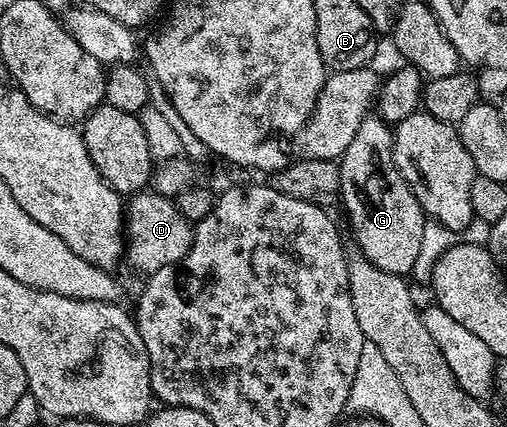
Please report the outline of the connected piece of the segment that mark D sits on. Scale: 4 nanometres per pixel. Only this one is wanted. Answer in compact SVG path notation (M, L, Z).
M143 190L133 193L125 205L124 235L128 241L128 260L134 263L136 271L149 274L181 262L194 244L194 224L180 214L177 203L171 197Z

